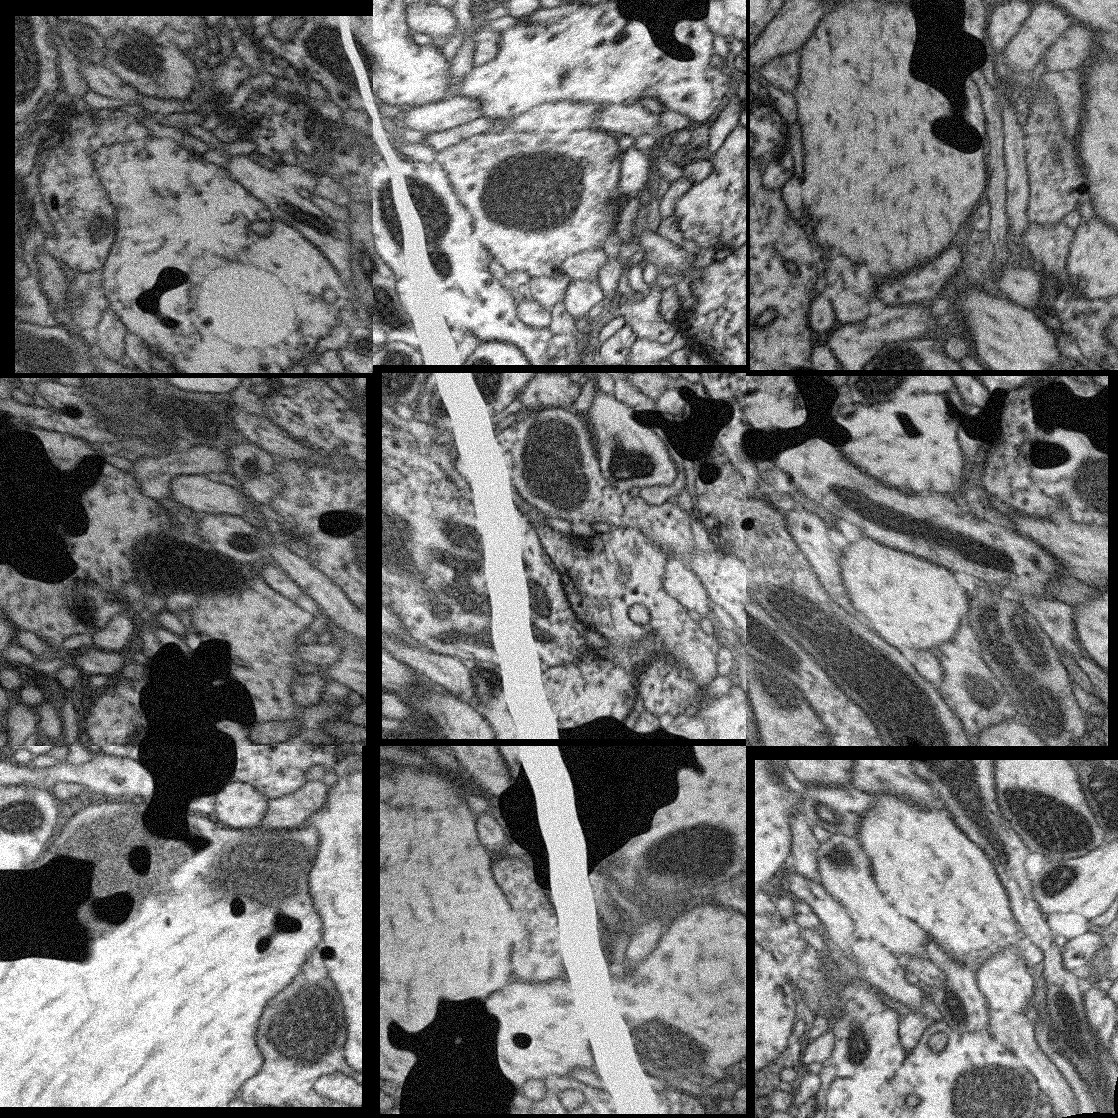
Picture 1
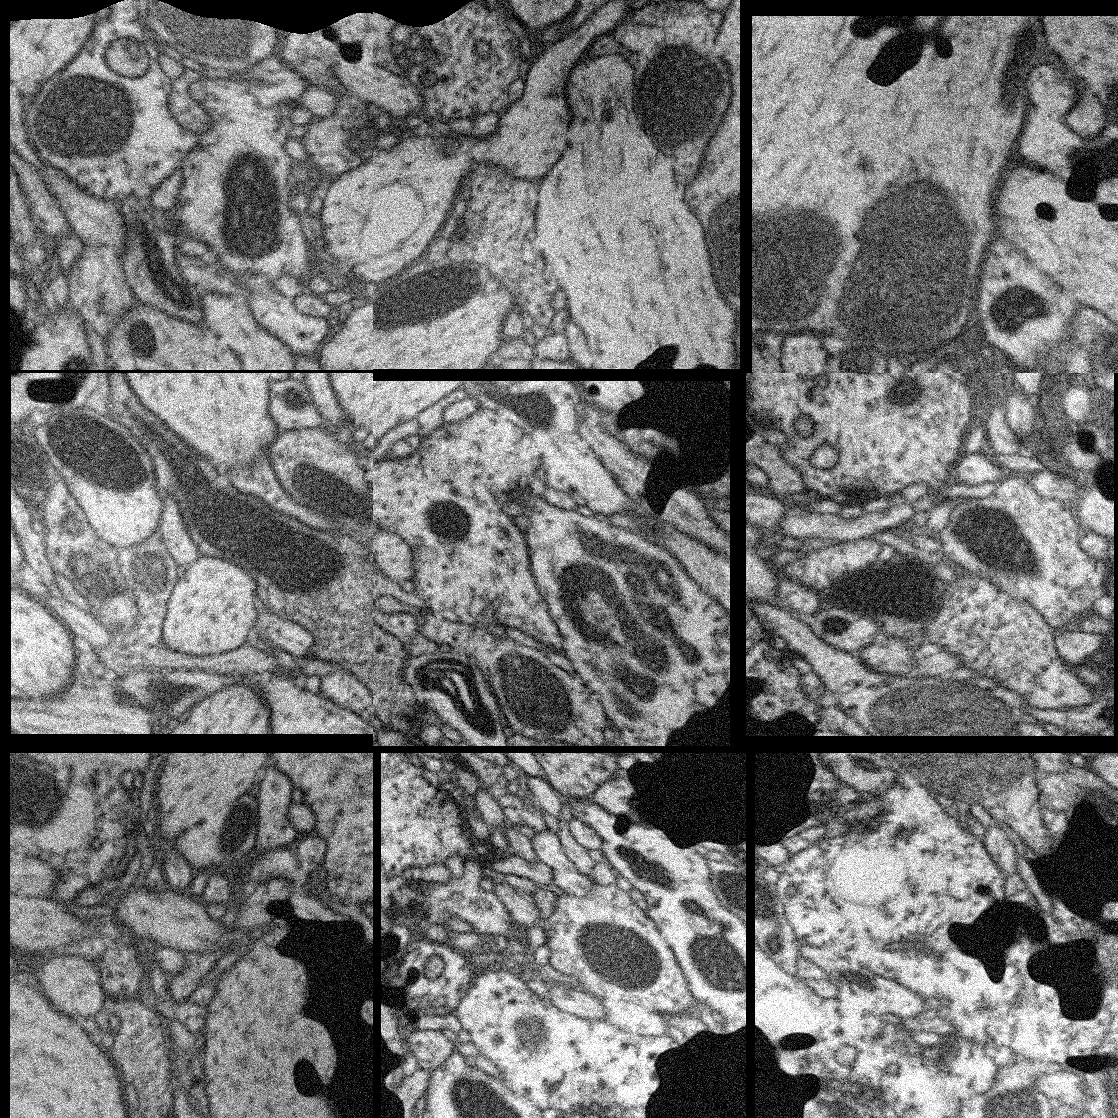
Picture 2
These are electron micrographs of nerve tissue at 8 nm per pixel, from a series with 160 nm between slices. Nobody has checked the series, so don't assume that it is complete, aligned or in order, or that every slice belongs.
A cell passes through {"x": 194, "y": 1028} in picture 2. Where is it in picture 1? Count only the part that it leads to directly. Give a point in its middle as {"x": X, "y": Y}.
{"x": 1052, "y": 245}

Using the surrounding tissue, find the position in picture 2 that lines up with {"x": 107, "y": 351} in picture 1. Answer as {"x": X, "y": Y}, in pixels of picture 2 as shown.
{"x": 994, "y": 801}

